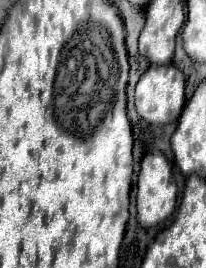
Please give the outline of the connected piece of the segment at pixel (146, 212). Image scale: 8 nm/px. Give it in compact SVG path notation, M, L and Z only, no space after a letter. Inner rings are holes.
M149 151L141 159L137 181L137 221L141 227L153 227L169 219L177 203L177 185L171 165L161 151Z

